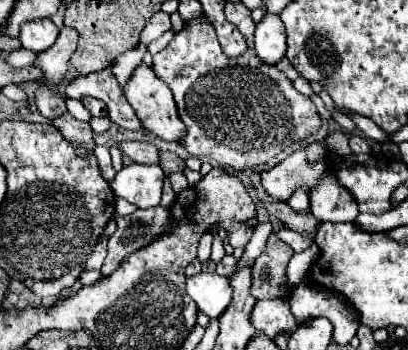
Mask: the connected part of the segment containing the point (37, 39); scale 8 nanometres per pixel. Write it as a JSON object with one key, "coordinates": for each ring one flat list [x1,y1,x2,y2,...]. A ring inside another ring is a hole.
{"coordinates":[[36,19,36,21,26,21,20,27,18,39,24,49,30,51,44,51,50,45,54,45,58,37,58,27,50,19]]}

